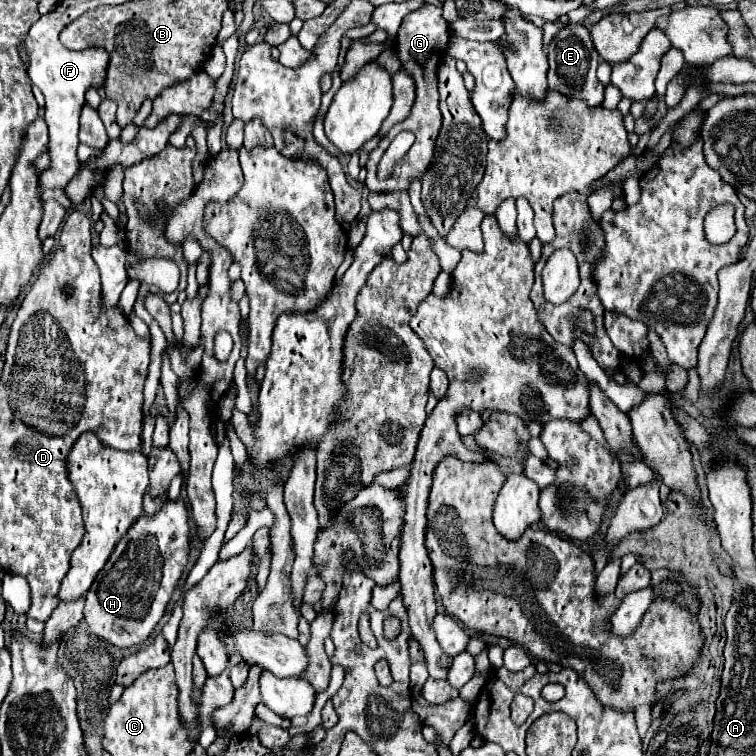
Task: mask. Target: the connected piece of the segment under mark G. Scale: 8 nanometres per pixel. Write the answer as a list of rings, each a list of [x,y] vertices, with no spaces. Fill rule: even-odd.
[[[424,3],[418,11],[412,11],[404,17],[402,27],[398,31],[396,37],[396,55],[400,59],[402,69],[414,79],[416,83],[416,103],[412,107],[412,113],[396,123],[380,141],[380,145],[370,153],[370,159],[366,163],[366,187],[370,191],[408,191],[410,183],[414,179],[422,179],[422,173],[426,173],[426,169],[432,165],[434,161],[434,151],[436,151],[436,139],[442,127],[442,113],[440,113],[440,95],[438,95],[438,65],[442,59],[442,53],[448,49],[450,43],[450,31],[448,31],[448,23],[442,19],[442,9],[432,5],[432,3]],[[400,131],[412,131],[416,135],[416,143],[412,145],[412,149],[406,153],[406,157],[396,165],[394,173],[390,179],[380,181],[376,177],[376,167],[380,157],[384,155],[384,151],[388,149],[388,145],[392,143],[392,139],[400,133]]]

